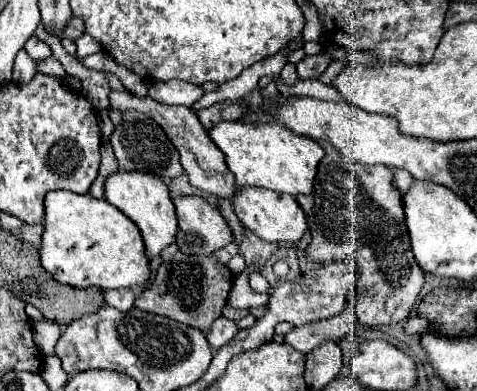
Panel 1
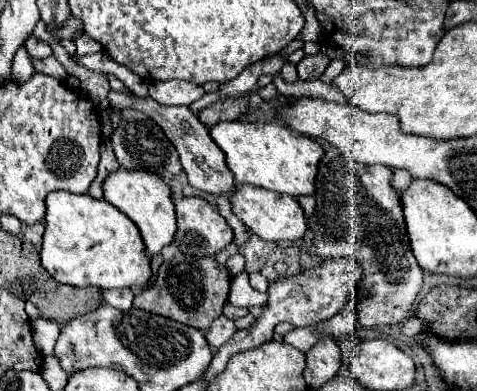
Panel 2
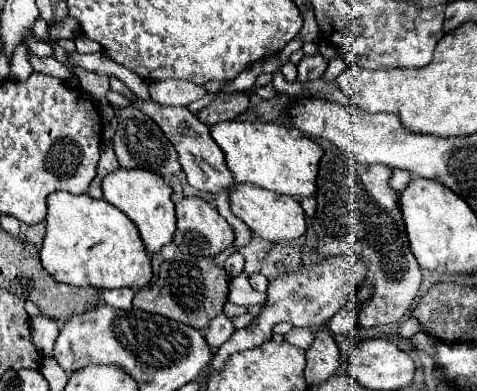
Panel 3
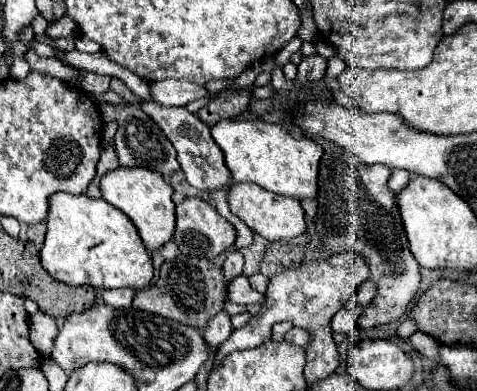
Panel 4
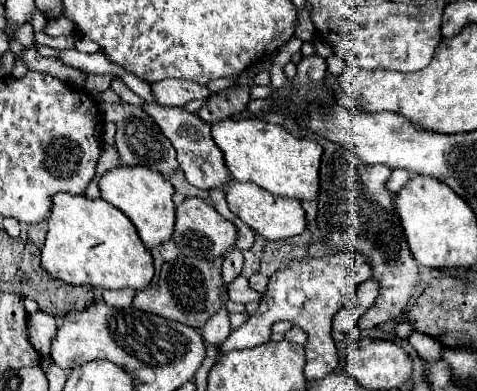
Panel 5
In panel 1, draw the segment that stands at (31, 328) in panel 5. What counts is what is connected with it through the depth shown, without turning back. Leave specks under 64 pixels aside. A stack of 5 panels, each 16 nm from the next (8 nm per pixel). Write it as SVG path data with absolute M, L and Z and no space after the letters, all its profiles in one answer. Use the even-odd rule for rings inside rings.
M46 320L36 322L34 324L34 340L36 340L36 346L40 348L40 352L44 356L54 354L56 342L60 340L60 326L52 324L52 322L46 322Z

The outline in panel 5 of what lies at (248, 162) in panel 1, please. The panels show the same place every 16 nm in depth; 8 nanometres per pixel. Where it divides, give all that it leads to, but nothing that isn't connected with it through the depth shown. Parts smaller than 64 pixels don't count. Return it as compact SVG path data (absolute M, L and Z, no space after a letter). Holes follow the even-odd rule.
M222 120L212 126L212 138L224 154L224 162L238 182L254 182L260 188L296 200L318 196L318 168L322 146L308 138L296 138L280 124L262 120Z

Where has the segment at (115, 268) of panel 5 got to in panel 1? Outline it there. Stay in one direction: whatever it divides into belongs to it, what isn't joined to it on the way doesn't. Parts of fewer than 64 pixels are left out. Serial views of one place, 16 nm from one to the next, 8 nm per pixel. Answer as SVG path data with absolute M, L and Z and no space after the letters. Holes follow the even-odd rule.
M66 190L48 192L44 198L44 234L40 246L42 266L58 280L74 288L134 288L148 276L148 256L144 252L138 226L116 206L90 194L72 194Z

